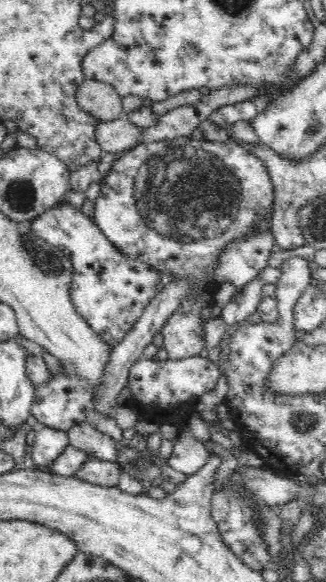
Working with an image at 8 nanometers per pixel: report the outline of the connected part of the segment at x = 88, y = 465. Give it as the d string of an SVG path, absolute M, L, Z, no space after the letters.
M88 458L81 463L73 476L94 485L116 486L121 472L118 462Z

